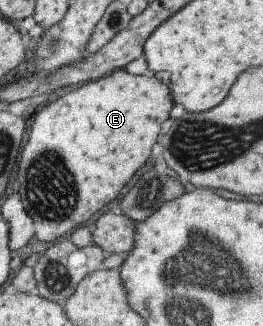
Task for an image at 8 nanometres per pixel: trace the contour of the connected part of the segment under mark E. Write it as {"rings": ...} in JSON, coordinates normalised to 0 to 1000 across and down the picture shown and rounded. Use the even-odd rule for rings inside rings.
{"rings":[[[449,212],[430,215],[426,221],[414,221],[411,227],[399,227],[392,236],[369,239],[354,248],[327,248],[316,258],[297,258],[285,267],[266,267],[262,273],[251,273],[247,285],[240,291],[228,291],[213,307],[186,313],[175,325],[148,328],[144,344],[129,356],[129,371],[122,374],[122,383],[114,387],[114,399],[106,399],[106,411],[99,411],[99,436],[91,436],[91,448],[84,448],[84,460],[72,460],[72,482],[68,482],[68,521],[61,521],[61,558],[68,558],[68,595],[76,595],[76,620],[84,620],[84,632],[91,632],[91,644],[99,644],[99,656],[122,669],[122,681],[129,681],[129,724],[144,730],[144,736],[160,736],[160,742],[183,742],[202,736],[228,736],[236,730],[247,730],[251,724],[266,721],[266,712],[281,709],[281,699],[289,693],[312,693],[350,656],[365,656],[395,626],[411,626],[411,620],[426,620],[456,595],[456,583],[471,577],[471,564],[502,546],[502,534],[525,521],[525,515],[540,515],[540,503],[563,491],[563,479],[570,479],[570,454],[578,454],[578,442],[593,436],[593,417],[608,411],[608,374],[624,374],[639,362],[639,337],[646,337],[646,307],[631,301],[639,294],[639,276],[631,276],[631,264],[624,264],[624,236],[601,233],[601,239],[616,239],[616,252],[608,245],[593,245],[593,230],[532,230],[532,233],[510,233],[498,230],[490,221],[479,221],[479,212]]]}

